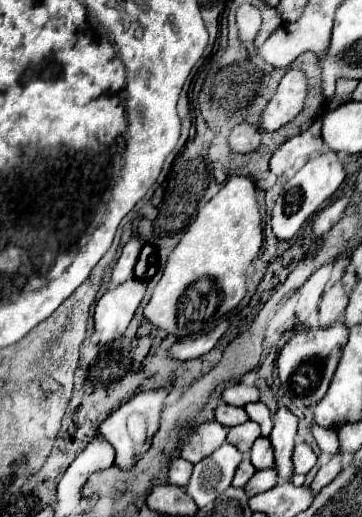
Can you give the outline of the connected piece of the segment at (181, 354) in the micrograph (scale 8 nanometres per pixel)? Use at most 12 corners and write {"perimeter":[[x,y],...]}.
{"perimeter":[[222,320],[212,332],[176,342],[170,356],[176,360],[192,360],[208,354],[230,320]]}

